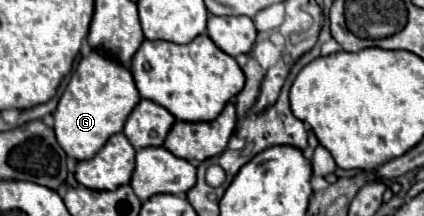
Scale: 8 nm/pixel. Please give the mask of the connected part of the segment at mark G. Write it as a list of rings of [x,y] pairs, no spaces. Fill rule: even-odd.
[[[95,50],[89,52],[89,56],[81,58],[81,62],[77,64],[77,70],[73,72],[53,112],[53,130],[59,146],[65,150],[67,156],[71,156],[77,162],[93,158],[103,148],[107,138],[123,130],[127,116],[139,100],[139,90],[127,66],[117,64]]]

